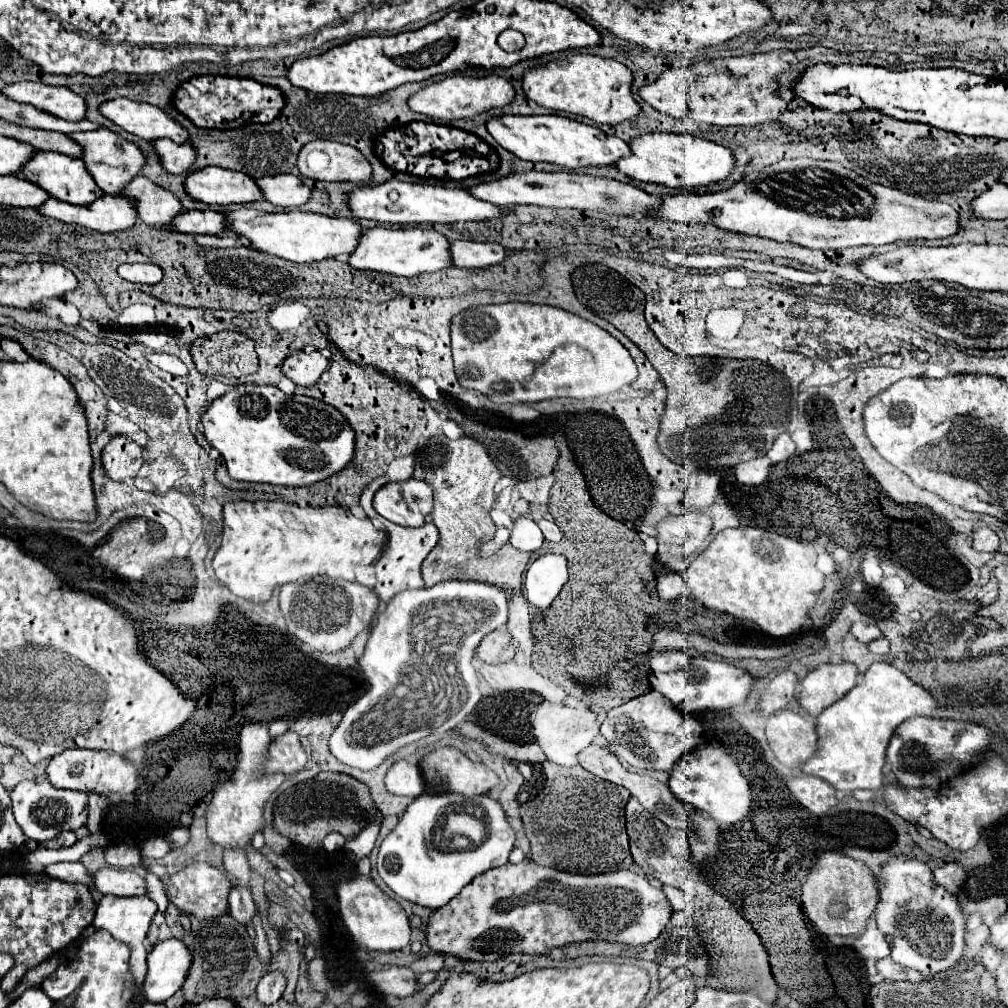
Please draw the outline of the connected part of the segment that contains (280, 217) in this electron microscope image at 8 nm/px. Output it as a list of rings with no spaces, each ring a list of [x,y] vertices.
[[[254,208],[226,210],[224,222],[228,230],[232,230],[236,236],[248,240],[250,248],[254,248],[256,252],[272,254],[296,264],[320,262],[326,258],[340,258],[346,262],[358,244],[358,234],[362,232],[362,228],[354,220],[330,218],[330,216],[300,212],[300,210],[276,212],[276,214],[258,212]]]

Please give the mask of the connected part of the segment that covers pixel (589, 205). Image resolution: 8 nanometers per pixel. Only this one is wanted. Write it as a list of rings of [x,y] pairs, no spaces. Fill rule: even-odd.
[[[514,172],[494,182],[482,182],[476,186],[466,188],[468,194],[472,194],[478,200],[490,202],[494,206],[506,208],[514,204],[534,204],[534,206],[546,206],[546,208],[576,208],[582,212],[608,212],[608,214],[630,214],[630,216],[648,216],[650,208],[658,208],[660,200],[658,196],[650,196],[644,190],[622,184],[608,178],[598,176],[580,176],[572,172]]]

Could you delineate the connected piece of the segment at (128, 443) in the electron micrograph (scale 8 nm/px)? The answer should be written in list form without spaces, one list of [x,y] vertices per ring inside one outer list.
[[[114,436],[102,450],[102,464],[108,478],[116,482],[130,482],[142,466],[142,446],[126,436]]]

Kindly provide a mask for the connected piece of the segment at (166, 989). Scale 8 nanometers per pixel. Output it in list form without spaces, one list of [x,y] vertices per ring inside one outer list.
[[[170,938],[158,942],[148,954],[148,974],[144,980],[144,994],[148,1002],[166,1002],[176,994],[190,970],[192,952],[180,944],[180,940]]]

